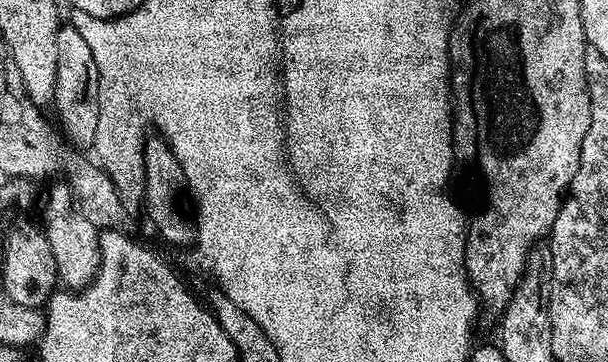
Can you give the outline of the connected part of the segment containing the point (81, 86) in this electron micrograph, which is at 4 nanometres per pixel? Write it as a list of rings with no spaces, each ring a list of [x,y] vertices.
[[[70,24],[60,25],[57,32],[57,84],[53,111],[59,117],[67,138],[75,146],[94,147],[99,119],[99,73],[93,64],[93,51],[81,32]]]

